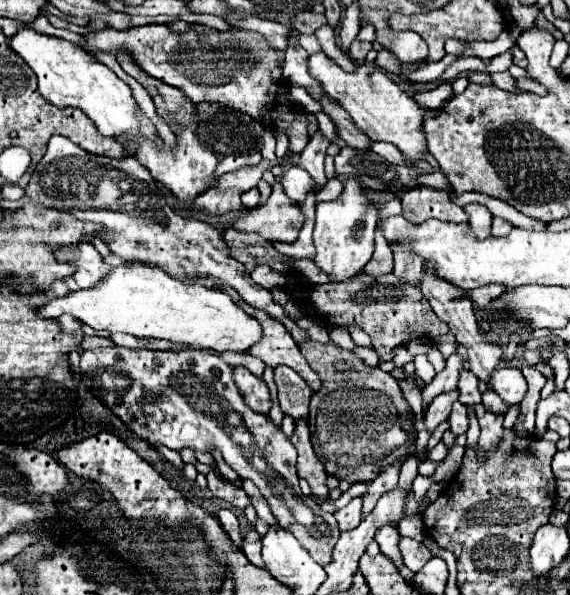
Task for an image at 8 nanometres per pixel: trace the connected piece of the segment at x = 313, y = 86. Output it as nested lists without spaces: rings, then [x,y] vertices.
[[[295,31],[295,35],[289,37],[289,47],[287,47],[287,51],[285,51],[283,79],[285,79],[289,85],[307,89],[309,95],[311,95],[315,101],[327,97],[327,93],[319,87],[319,81],[317,81],[315,77],[311,77],[311,73],[307,71],[307,51],[303,51],[303,47],[299,47],[297,31]]]

